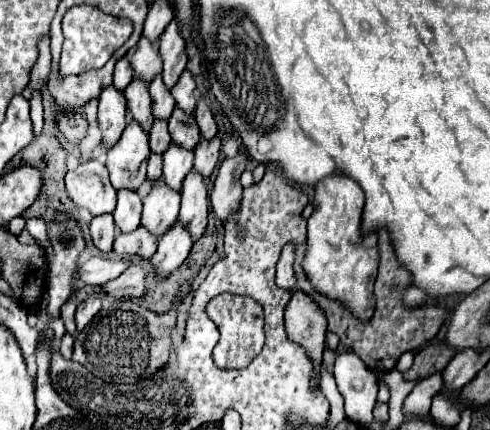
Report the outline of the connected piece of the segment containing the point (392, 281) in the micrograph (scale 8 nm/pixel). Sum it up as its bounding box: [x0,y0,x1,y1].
[325,229,445,375]

